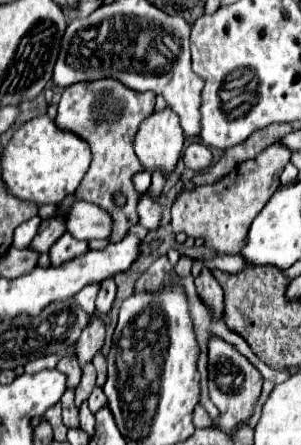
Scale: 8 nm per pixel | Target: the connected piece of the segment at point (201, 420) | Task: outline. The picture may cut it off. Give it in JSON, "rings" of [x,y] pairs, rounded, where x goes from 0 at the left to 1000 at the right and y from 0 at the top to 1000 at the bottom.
{"rings":[[[658,910],[658,915],[645,919],[645,955],[651,955],[651,964],[691,964],[691,960],[711,960],[698,933],[684,928],[684,919],[678,919],[671,910]]]}

